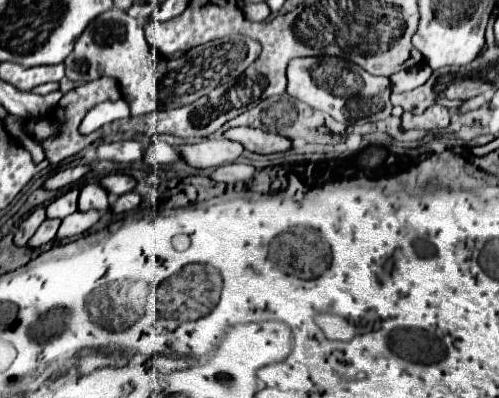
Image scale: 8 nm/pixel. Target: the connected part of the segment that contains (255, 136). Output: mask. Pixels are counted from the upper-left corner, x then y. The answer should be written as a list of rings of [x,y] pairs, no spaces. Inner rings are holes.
[[[231,128],[225,132],[225,138],[241,142],[247,150],[257,154],[273,154],[291,150],[291,140],[281,134],[269,134],[259,128]]]

